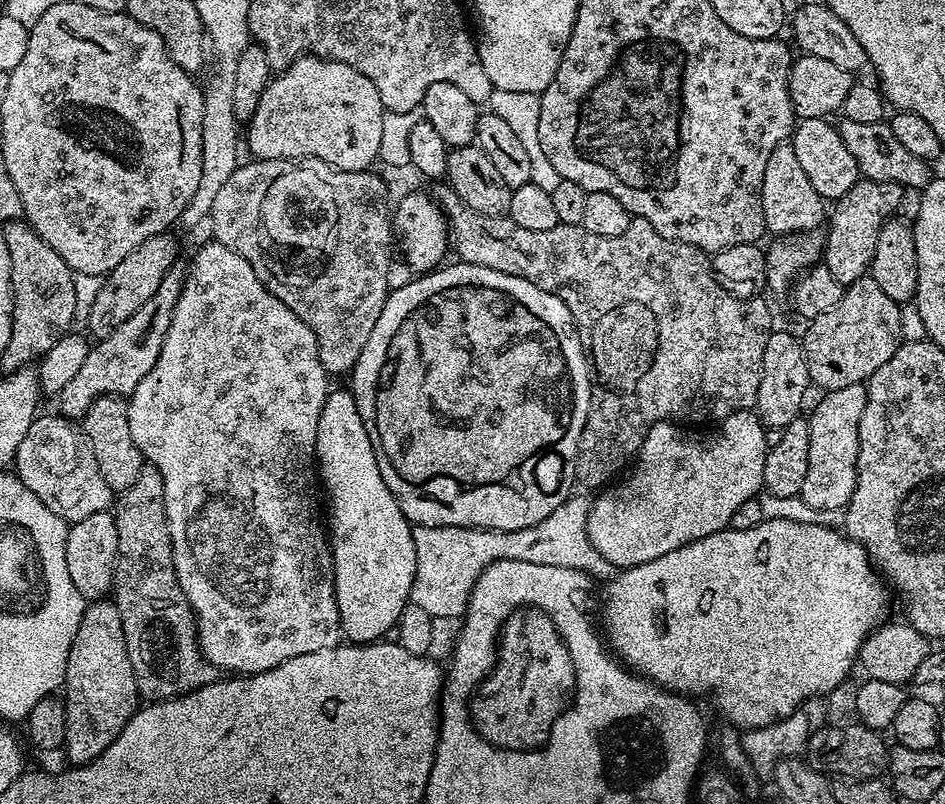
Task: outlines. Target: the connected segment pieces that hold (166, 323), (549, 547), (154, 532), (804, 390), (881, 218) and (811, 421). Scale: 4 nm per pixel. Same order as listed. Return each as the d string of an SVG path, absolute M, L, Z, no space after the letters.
M174 266L162 278L162 286L154 290L154 298L114 330L114 334L97 339L86 354L86 362L78 369L78 374L66 382L58 397L59 415L73 421L79 421L102 396L127 398L138 386L138 382L158 362L158 354L166 342L166 330L170 330L170 318L174 316L174 306L178 304L178 294L182 294L185 269Z
M573 494L568 497L554 514L546 514L542 522L534 526L526 526L517 532L495 532L489 528L459 528L458 526L430 526L415 525L412 529L414 540L414 582L412 583L411 603L422 606L426 614L430 614L437 621L444 620L447 616L463 617L468 608L468 599L472 593L472 587L478 582L480 575L495 560L517 560L518 562L538 562L542 566L566 566L570 570L582 570L593 578L608 578L613 575L612 565L607 564L594 550L594 546L588 537L588 509L589 497Z
M145 463L144 468L138 470L137 480L115 497L114 515L118 526L118 554L111 595L122 618L122 634L126 638L126 650L130 654L137 692L145 701L155 702L184 696L187 692L212 684L218 678L218 669L200 652L196 616L186 594L182 594L182 586L174 570L172 539L166 518L166 490L162 474L158 474L153 464Z
M774 330L770 338L766 338L766 354L762 354L762 382L758 382L758 398L754 405L754 411L765 429L784 429L790 422L799 419L811 384L801 337Z
M857 180L844 197L835 201L833 210L826 220L826 235L824 236L824 251L822 262L834 278L845 286L852 284L858 278L869 275L874 258L874 246L878 242L878 230L887 220L897 215L896 207L900 199L906 196L905 189L894 182L878 182L877 180Z
M855 384L854 386L842 386L842 390L834 390L833 392L824 392L821 395L821 400L817 402L816 409L813 410L812 416L807 417L808 429L810 430L810 466L806 466L806 478L802 481L802 490L800 497L802 502L806 502L806 506L814 506L814 510L830 510L834 513L839 513L841 510L848 507L850 498L854 494L856 486L856 463L858 462L858 428L862 422L862 412L866 410L866 394L867 387L864 384Z

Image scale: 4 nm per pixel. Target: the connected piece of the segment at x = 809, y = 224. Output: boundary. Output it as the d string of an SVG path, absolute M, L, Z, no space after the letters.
M791 142L778 145L770 154L770 162L766 162L766 174L762 174L762 214L765 229L769 233L773 232L771 235L776 238L789 236L795 232L810 232L819 229L825 223L826 201L818 194L818 190L814 190L814 186L810 186L810 178L806 178L798 157L794 155L794 146Z

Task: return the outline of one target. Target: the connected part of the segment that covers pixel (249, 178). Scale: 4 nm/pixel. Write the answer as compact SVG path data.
M301 156L299 160L253 159L251 163L241 163L237 166L234 174L230 174L229 180L223 184L222 191L214 198L210 225L212 224L215 243L230 242L230 212L234 208L240 208L242 212L256 212L256 208L258 208L258 220L254 226L268 226L268 236L272 236L270 246L262 244L262 250L242 250L242 258L246 258L246 262L250 262L250 266L254 266L254 274L258 274L258 278L266 286L266 290L270 290L270 294L274 294L282 303L290 306L290 310L294 310L294 314L298 314L298 318L302 318L302 322L306 322L306 326L310 326L310 330L314 330L314 338L318 342L318 358L326 371L329 374L351 373L353 366L356 365L362 354L362 346L366 346L366 341L369 340L374 325L378 323L378 314L382 314L382 306L387 302L390 291L388 267L394 262L394 233L389 205L388 208L384 205L384 180L380 176L375 176L375 171L372 170L339 172L337 168L330 167L326 162L309 156Z

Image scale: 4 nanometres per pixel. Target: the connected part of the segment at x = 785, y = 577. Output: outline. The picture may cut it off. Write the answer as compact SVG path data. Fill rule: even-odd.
M766 518L758 526L750 526L750 530L738 530L729 526L686 546L678 546L678 550L670 550L670 554L662 554L662 558L654 558L654 562L617 571L605 583L609 584L604 588L603 639L625 668L660 688L689 698L709 696L713 706L728 719L729 725L740 730L770 726L775 720L786 718L791 712L797 711L807 700L812 700L823 692L824 695L830 694L833 689L841 687L852 664L854 668L857 663L865 638L872 633L873 628L880 627L889 619L889 589L881 573L874 567L868 552L860 543L851 540L843 531L835 532L836 530L826 524L803 524L797 520Z

